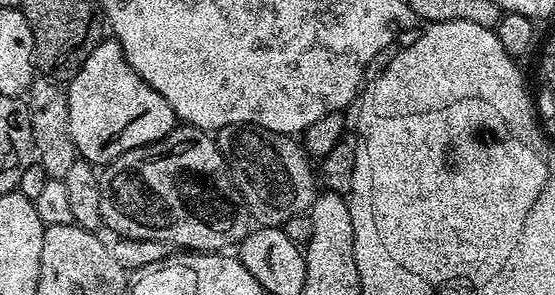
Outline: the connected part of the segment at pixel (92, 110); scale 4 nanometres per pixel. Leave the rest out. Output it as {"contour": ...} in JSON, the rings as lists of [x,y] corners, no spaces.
{"contour":[[[114,38],[100,40],[93,54],[85,58],[81,70],[77,70],[77,74],[66,85],[66,90],[69,98],[69,130],[73,134],[76,153],[96,166],[109,165],[123,152],[165,138],[177,124],[175,111],[169,106],[169,102],[165,102],[165,98],[161,98],[161,94],[157,94],[153,86],[146,84],[137,70],[133,70],[133,66],[129,66],[123,47]]]}

